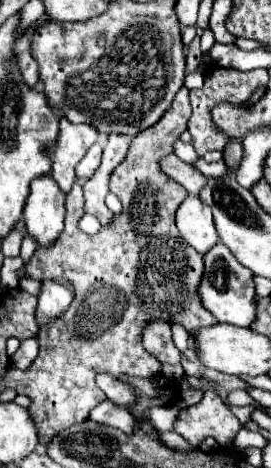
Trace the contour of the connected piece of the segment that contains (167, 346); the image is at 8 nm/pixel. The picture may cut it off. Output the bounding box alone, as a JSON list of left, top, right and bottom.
[142,319,180,363]

